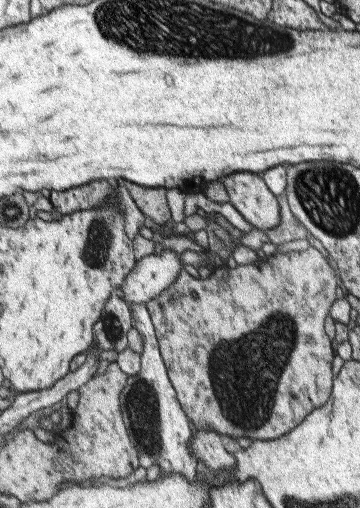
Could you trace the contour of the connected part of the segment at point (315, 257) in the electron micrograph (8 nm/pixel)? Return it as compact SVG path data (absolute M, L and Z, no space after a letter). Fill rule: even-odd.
M310 246L305 251L278 252L268 256L266 261L261 259L250 265L232 268L224 264L214 268L208 279L195 279L183 269L175 283L158 298L146 303L166 372L195 431L214 430L232 438L247 437L251 440L278 439L300 425L317 405L326 405L335 379L332 373L334 349L324 326L329 316L328 309L336 299L334 293L338 281L337 271L330 267L319 250Z

